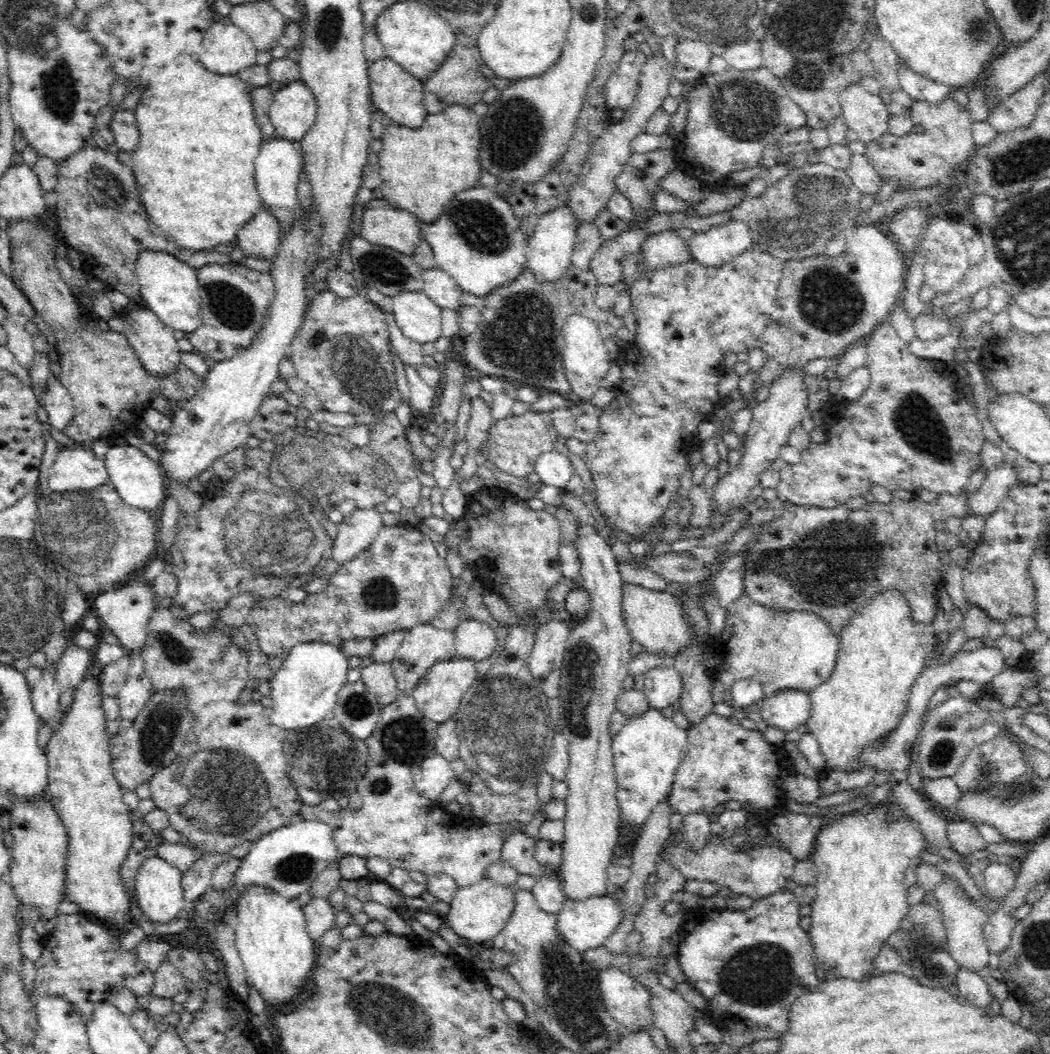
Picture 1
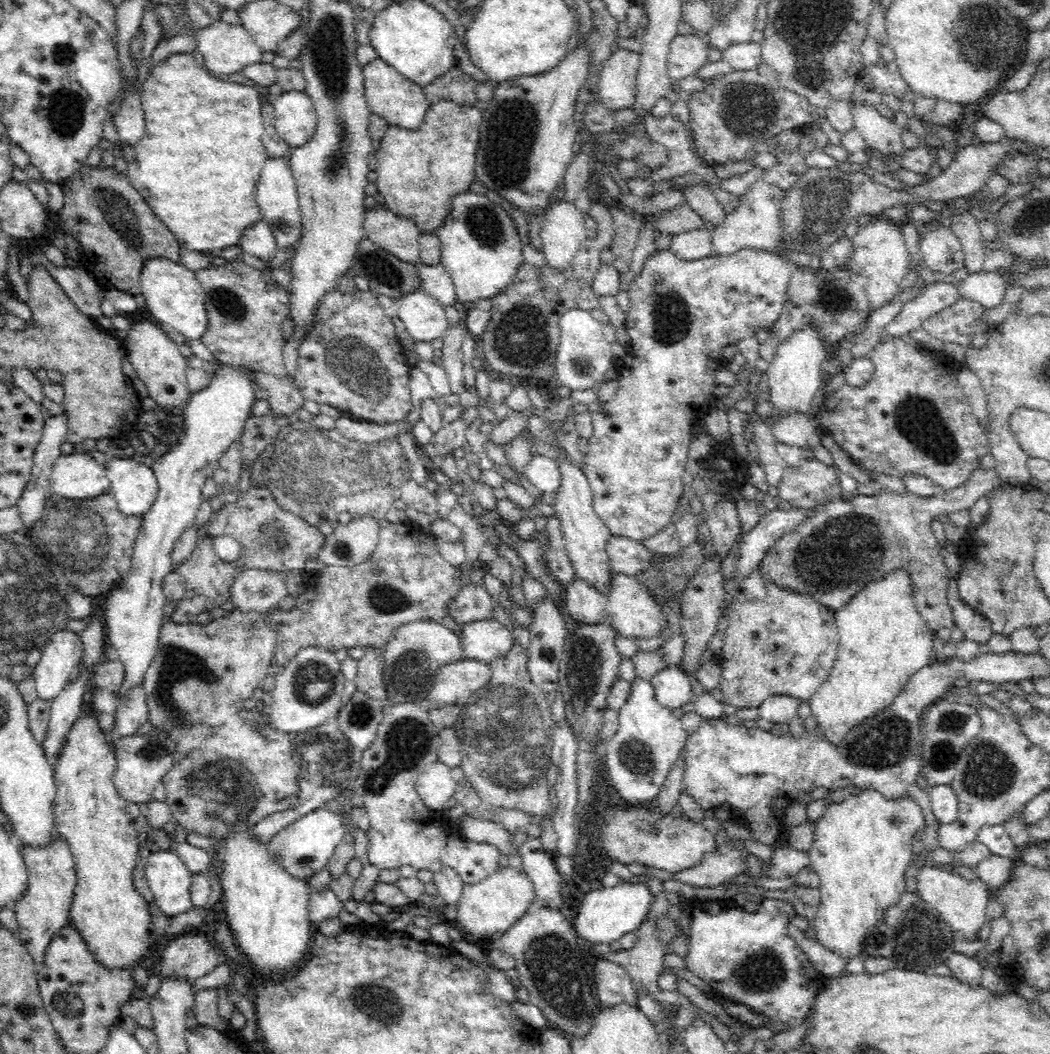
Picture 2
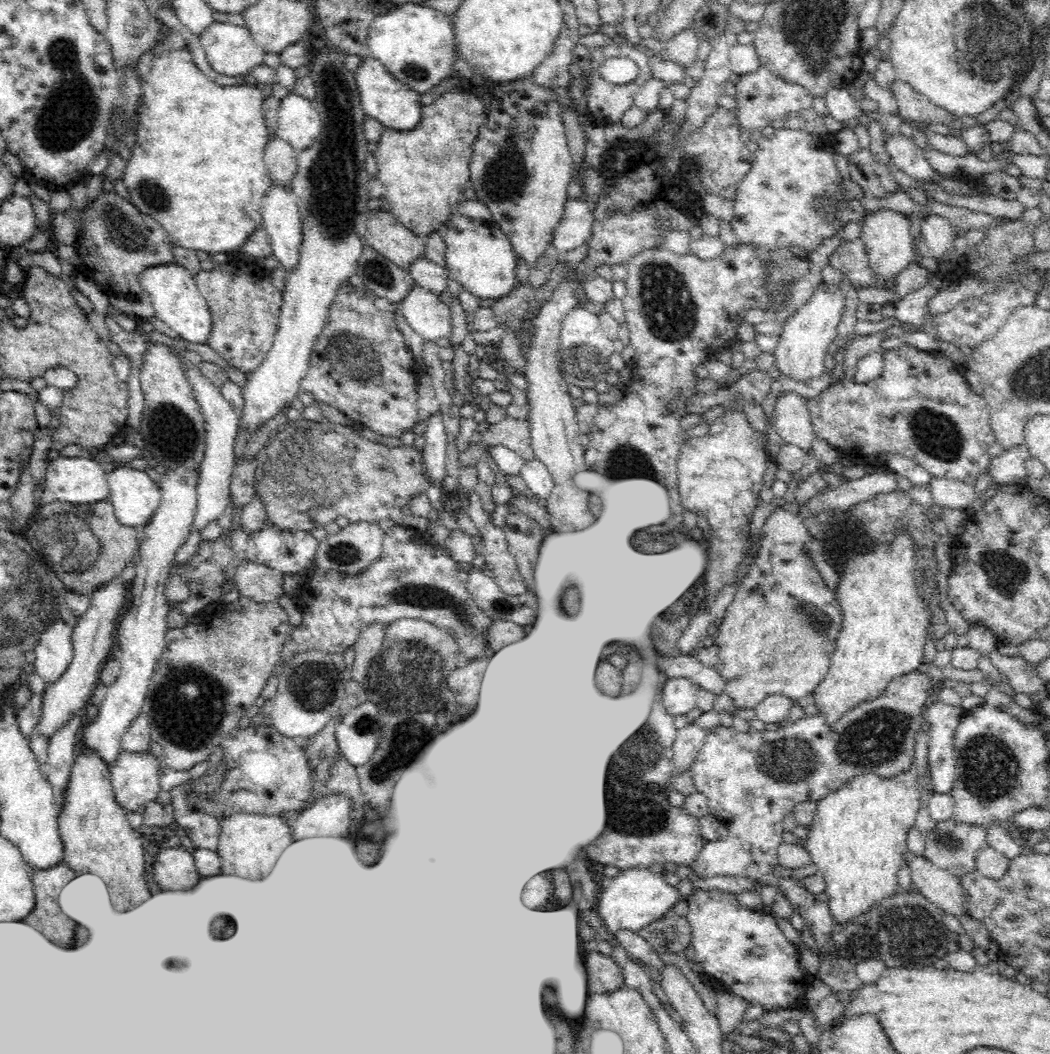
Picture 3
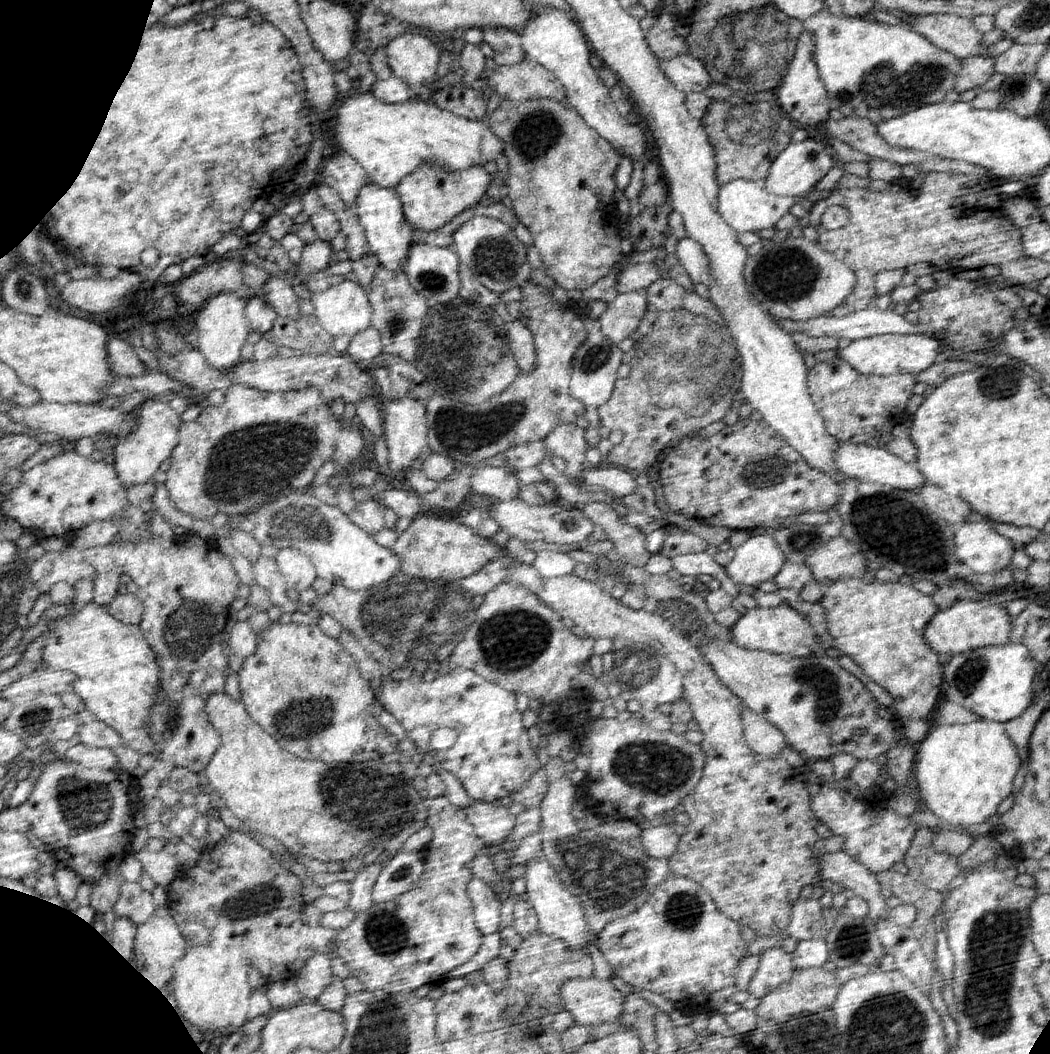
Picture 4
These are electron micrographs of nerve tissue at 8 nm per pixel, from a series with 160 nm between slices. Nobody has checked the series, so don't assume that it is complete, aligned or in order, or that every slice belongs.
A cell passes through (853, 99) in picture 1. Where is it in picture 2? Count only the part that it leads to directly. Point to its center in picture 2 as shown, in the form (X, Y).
(881, 134)

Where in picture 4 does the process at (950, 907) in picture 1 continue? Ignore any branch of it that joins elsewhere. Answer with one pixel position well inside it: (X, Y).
(41, 682)

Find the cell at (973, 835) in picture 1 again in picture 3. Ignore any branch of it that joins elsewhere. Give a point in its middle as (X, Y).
(1002, 764)

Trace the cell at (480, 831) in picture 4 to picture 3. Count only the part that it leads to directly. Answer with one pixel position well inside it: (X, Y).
(792, 415)

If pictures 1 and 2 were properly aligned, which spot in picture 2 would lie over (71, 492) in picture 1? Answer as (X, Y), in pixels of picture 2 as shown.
(71, 492)

